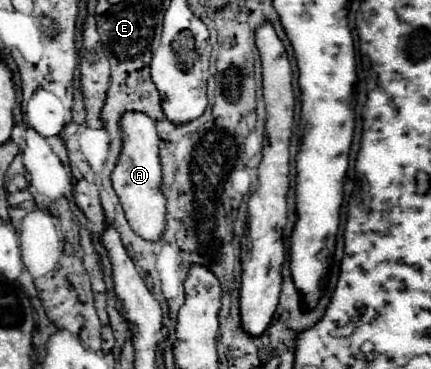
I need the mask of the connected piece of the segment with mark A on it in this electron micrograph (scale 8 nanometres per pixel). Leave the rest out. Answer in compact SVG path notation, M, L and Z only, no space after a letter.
M124 112L120 118L122 134L122 152L118 156L116 168L112 170L112 186L120 198L120 204L126 212L126 220L138 236L144 240L158 240L164 232L164 194L160 190L162 174L158 160L158 134L154 122L144 112Z

